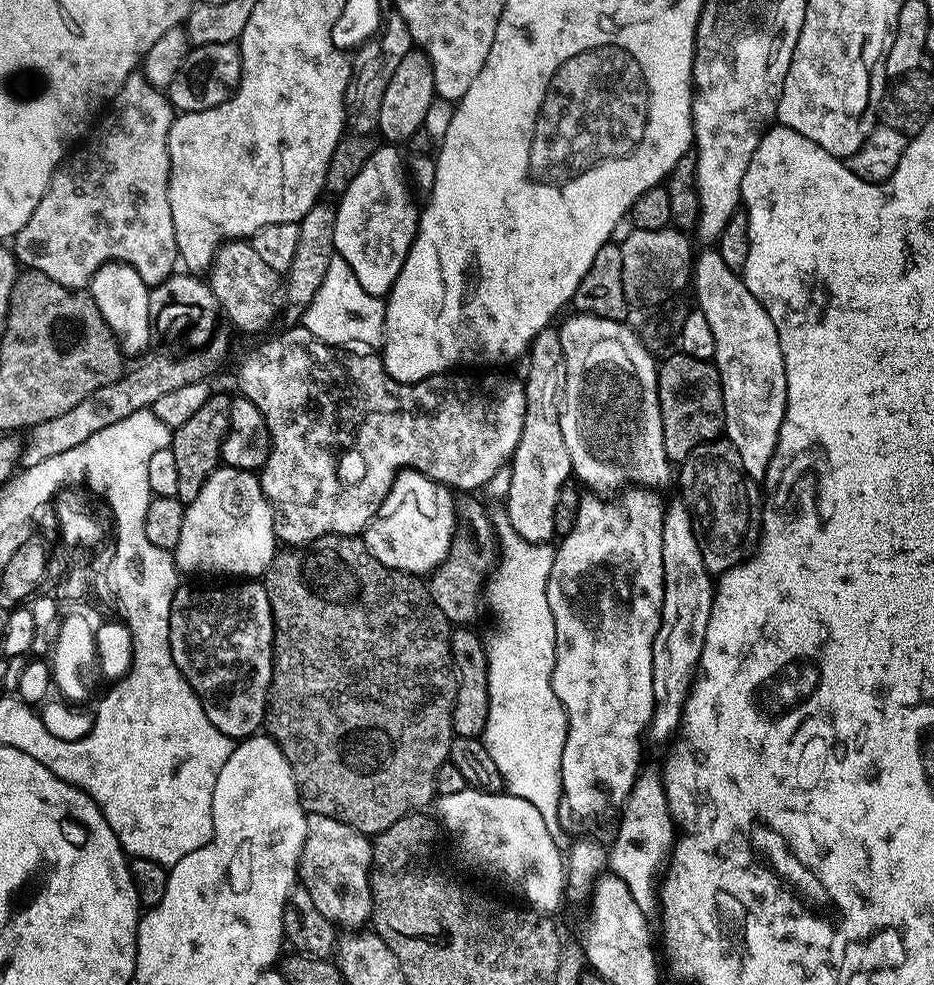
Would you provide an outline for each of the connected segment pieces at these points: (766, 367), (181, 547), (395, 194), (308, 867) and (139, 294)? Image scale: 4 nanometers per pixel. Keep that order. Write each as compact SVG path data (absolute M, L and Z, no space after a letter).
M719 250L704 252L695 257L692 265L691 287L696 287L695 307L706 314L710 331L714 334L714 363L722 382L724 436L738 452L745 475L751 481L763 481L765 470L780 436L782 418L785 416L786 378L777 328L769 312L754 298L743 277L722 262Z
M218 466L212 471L210 478L206 478L202 490L198 490L198 498L194 498L194 502L187 504L184 509L182 538L178 538L178 546L174 549L177 569L184 574L213 572L214 575L220 576L216 578L263 577L278 551L272 510L272 505L264 496L257 473Z
M378 146L366 158L366 166L358 170L354 182L339 197L335 205L336 221L334 222L334 242L336 255L342 257L346 266L354 270L354 278L358 278L362 290L366 294L374 294L381 298L387 297L392 291L394 282L410 254L410 246L416 237L416 229L420 226L420 212L418 204L412 201L413 189L410 187L409 177L406 175L406 160L400 157L401 149L396 146Z
M326 814L308 816L306 840L298 861L298 880L310 894L314 906L318 906L318 914L325 916L333 926L344 930L360 930L372 919L372 843L364 833L346 826L346 822L338 822Z
M103 264L92 275L90 295L94 298L102 318L106 318L125 357L139 357L149 351L148 343L153 343L154 340L150 330L150 285L142 282L138 270L134 270L128 264Z

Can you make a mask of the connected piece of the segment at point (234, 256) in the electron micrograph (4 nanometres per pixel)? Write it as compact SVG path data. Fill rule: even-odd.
M247 239L229 240L220 245L212 267L206 276L219 311L232 319L236 328L244 332L260 332L276 316L276 295L282 292L281 273L270 270Z

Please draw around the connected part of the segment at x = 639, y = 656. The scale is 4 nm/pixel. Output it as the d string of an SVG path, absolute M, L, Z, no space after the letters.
M596 494L581 495L574 526L565 536L559 537L558 543L555 545L556 553L550 566L550 576L546 582L546 602L550 604L550 614L554 616L554 638L556 639L556 653L552 663L552 689L568 719L568 737L566 746L562 750L562 766L560 767L560 790L567 811L569 808L570 811L577 812L580 816L592 816L595 812L604 812L615 800L616 803L623 801L641 771L640 744L636 739L645 733L654 708L652 643L660 625L660 607L664 597L662 534L657 513L655 516L652 512L632 512L627 516L624 512L615 512L604 500L607 499Z

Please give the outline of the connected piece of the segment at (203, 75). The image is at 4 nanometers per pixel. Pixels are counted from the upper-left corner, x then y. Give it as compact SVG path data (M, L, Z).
M214 42L210 46L195 45L178 66L170 86L166 89L168 103L177 113L210 110L226 102L240 85L242 58L236 42Z

